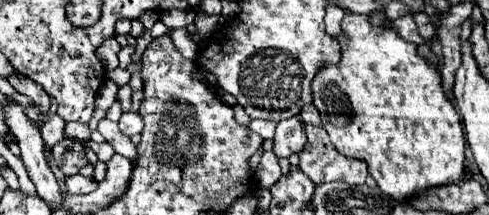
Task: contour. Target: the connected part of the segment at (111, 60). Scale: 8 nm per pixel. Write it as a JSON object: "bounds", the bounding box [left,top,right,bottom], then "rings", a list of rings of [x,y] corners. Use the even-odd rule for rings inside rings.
{"bounds":[97,37,121,73],"rings":[[[113,37],[111,39],[105,39],[103,45],[99,45],[99,49],[97,49],[99,61],[103,63],[103,67],[105,67],[107,73],[111,73],[119,65],[119,61],[117,61],[117,51],[119,49],[121,49],[121,45]]]}

